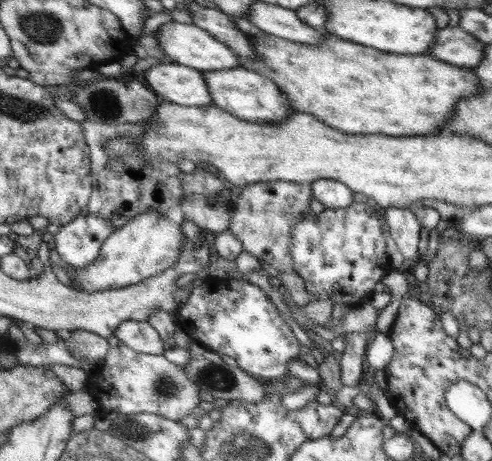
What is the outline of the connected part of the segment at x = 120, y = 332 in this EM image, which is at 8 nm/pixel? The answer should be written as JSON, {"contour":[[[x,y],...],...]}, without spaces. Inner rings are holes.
{"contour":[[[124,320],[114,332],[121,345],[135,352],[161,355],[164,352],[164,340],[146,320]]]}

